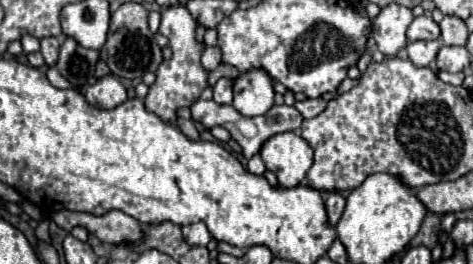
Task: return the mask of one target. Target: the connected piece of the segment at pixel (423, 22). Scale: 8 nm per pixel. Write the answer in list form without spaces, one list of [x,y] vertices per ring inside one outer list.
[[[417,16],[407,30],[407,40],[409,42],[437,40],[437,38],[439,38],[439,24],[435,24],[433,18],[429,18],[429,16]]]

